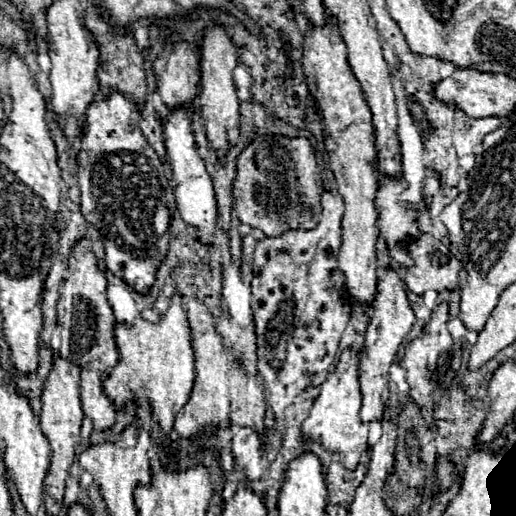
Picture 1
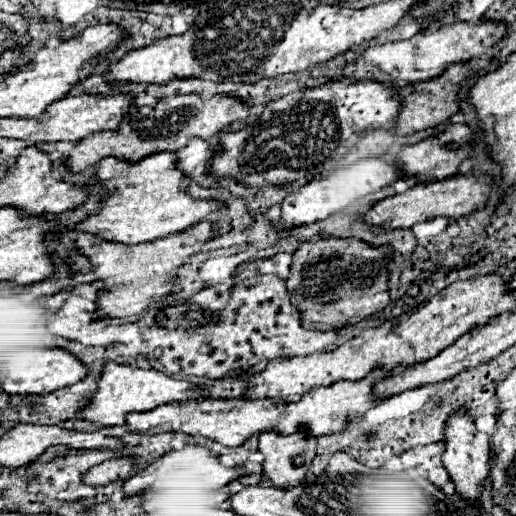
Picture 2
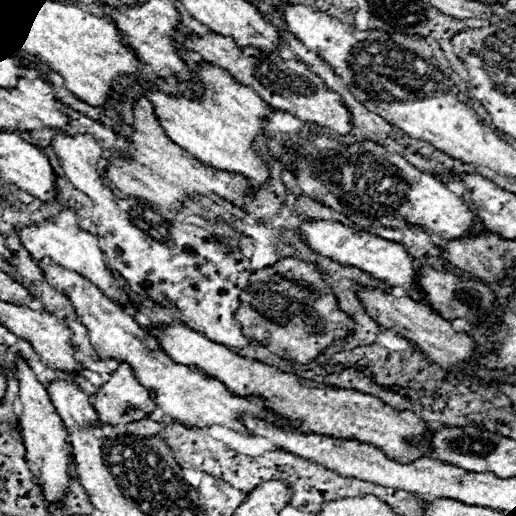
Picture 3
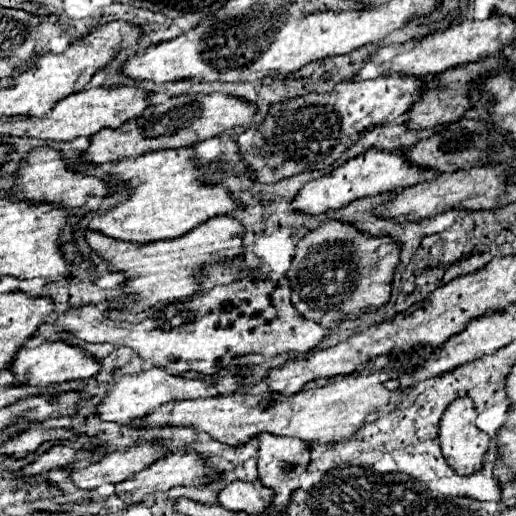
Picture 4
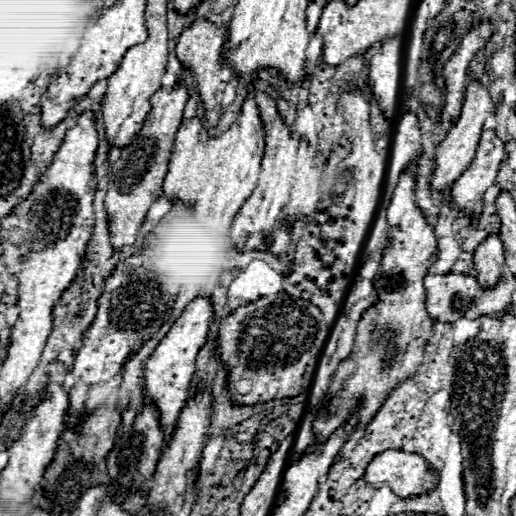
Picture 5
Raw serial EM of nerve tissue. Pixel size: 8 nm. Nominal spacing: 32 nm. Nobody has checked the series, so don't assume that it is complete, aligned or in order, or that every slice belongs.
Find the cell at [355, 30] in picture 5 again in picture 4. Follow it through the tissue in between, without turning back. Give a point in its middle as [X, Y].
[16, 316]

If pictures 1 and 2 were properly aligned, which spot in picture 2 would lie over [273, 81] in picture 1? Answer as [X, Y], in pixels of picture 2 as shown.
[437, 259]

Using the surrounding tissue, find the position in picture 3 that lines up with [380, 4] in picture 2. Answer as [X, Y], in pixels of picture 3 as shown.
[515, 148]

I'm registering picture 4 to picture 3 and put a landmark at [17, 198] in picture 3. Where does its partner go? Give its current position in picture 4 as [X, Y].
[67, 394]

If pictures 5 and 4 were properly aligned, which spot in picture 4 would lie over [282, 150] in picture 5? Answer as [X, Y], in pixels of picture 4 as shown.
[144, 258]

